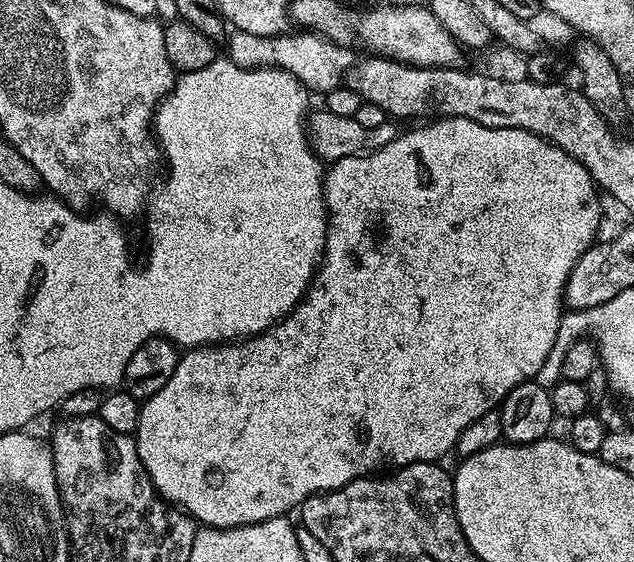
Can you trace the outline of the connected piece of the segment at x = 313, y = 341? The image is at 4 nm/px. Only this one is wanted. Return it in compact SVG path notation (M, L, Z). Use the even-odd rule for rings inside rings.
M444 116L431 119L423 128L414 128L411 132L403 131L395 140L382 142L375 152L363 151L356 156L345 156L333 161L324 172L324 203L326 205L326 247L322 253L322 259L315 271L314 279L306 290L306 295L299 300L298 305L282 317L273 328L258 333L257 336L243 338L237 342L219 342L200 348L192 348L183 351L178 357L176 370L172 370L172 378L164 382L164 390L156 390L142 404L142 413L136 433L138 453L142 464L146 467L146 473L158 495L176 508L181 508L199 525L207 528L239 528L244 524L255 524L268 518L286 516L290 511L297 509L302 503L314 496L317 492L330 492L333 488L343 488L348 482L358 479L359 476L369 476L381 473L383 470L397 470L415 464L416 462L441 461L446 451L453 449L458 443L460 434L476 418L480 418L485 412L495 411L506 399L506 395L516 386L520 386L526 380L534 380L540 366L548 357L552 344L556 341L557 328L560 326L564 313L564 293L566 282L570 277L570 271L576 266L576 262L595 243L594 235L602 224L602 204L598 201L599 189L590 177L590 172L579 160L566 153L563 148L551 144L543 136L532 134L528 130L519 128L493 128L492 126L480 126L480 122L472 122L468 118L459 116Z

